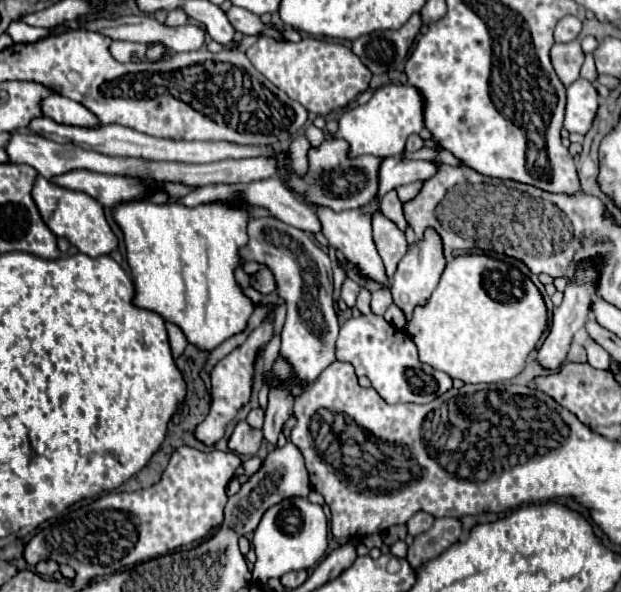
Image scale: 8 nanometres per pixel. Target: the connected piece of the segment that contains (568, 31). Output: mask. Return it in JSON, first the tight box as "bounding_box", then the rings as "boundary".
{"bounding_box":[554,16,582,42],"boundary":[[[564,16],[564,18],[560,18],[558,24],[556,24],[554,38],[556,38],[558,42],[576,40],[578,34],[580,34],[580,28],[582,28],[582,22],[580,22],[576,16]]]}

